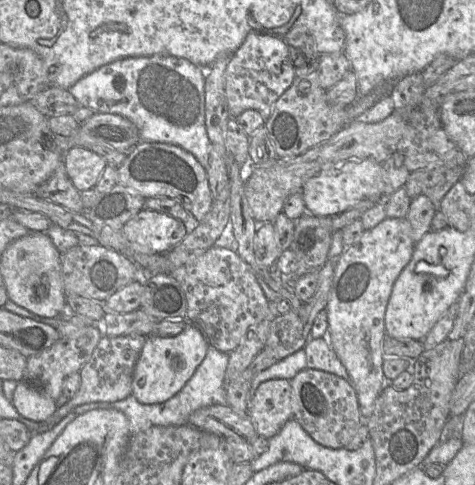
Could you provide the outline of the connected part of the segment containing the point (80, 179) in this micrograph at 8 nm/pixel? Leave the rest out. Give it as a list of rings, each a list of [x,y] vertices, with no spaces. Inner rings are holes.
[[[82,146],[70,148],[63,156],[63,163],[70,180],[80,192],[93,188],[107,166],[102,156]]]

